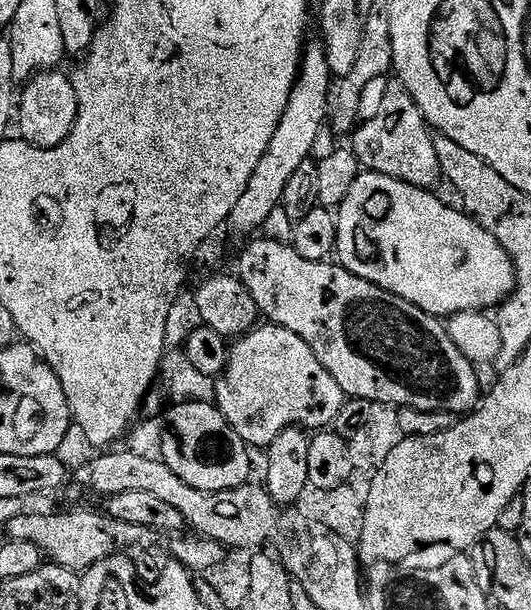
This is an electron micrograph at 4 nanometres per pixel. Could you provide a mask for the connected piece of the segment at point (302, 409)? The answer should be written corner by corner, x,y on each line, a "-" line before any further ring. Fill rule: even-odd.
269,322
255,326
229,345
226,367
222,369
216,383
218,385
214,388
213,403
228,422
228,426
232,426
232,430
240,434
242,441
254,450
269,449
270,444
276,442
284,428
301,426
306,430
322,430
333,425
336,414
340,414
343,404
348,399
336,378
332,378
332,374
324,370
324,366
316,358
308,342
304,342
304,338
292,334
292,330

